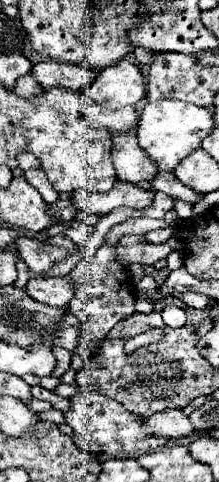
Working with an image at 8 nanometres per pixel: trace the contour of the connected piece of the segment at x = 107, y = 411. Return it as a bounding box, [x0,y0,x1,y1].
[65,388,167,458]

